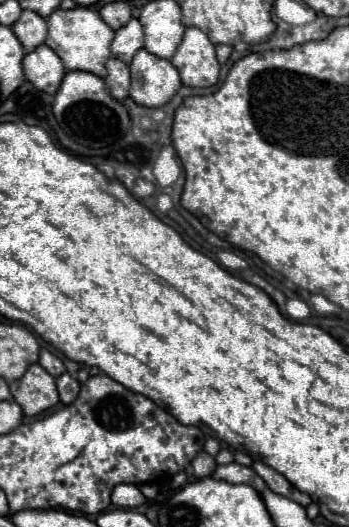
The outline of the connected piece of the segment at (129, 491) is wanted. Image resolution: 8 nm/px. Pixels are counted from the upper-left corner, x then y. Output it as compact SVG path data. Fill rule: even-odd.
M119 485L113 489L111 493L111 503L117 507L139 507L143 501L143 497L139 495L137 485Z

